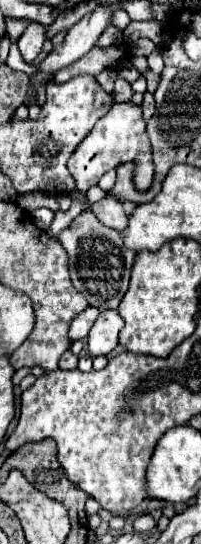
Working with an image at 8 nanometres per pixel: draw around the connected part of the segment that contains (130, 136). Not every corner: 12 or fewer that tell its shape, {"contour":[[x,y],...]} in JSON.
{"contour":[[114,103],[68,159],[76,189],[134,161],[134,185],[154,179],[142,109]]}

